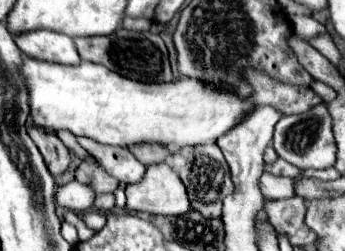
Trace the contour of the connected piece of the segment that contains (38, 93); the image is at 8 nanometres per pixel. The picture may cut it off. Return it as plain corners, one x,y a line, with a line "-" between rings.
24,56
18,72
28,88
30,116
36,126
46,130
64,128
74,136
88,136
100,144
122,148
140,142
158,142
178,148
216,142
218,136
242,120
242,114
250,110
250,106
270,104
288,116
302,114
322,102
312,88
304,90
298,86
278,84
256,70
248,72
254,94
244,100
234,98
234,94
228,94
222,88
206,86
192,78
182,78
168,84
144,84
128,80
112,70
106,70
106,66
86,60
82,60
78,66
66,66

